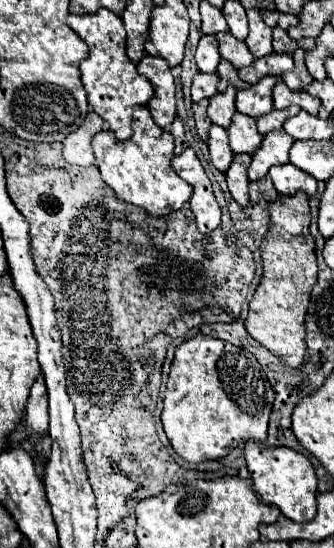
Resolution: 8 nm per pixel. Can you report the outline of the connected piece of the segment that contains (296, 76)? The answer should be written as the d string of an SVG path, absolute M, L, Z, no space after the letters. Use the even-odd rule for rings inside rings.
M297 49L293 53L293 59L295 59L295 69L291 73L283 73L283 81L291 91L307 89L307 85L313 81L313 77L309 75L309 71L305 67L305 51Z

